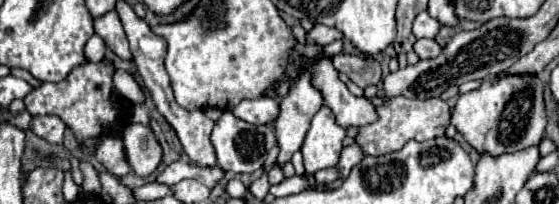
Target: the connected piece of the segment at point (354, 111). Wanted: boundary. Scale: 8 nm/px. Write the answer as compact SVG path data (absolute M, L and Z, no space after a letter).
M325 58L309 68L315 76L315 86L321 90L325 104L335 112L337 124L343 128L349 126L365 126L377 120L377 110L367 98L353 96L347 86L339 80L337 70L333 68L331 60Z

